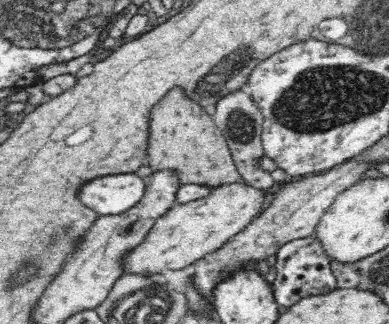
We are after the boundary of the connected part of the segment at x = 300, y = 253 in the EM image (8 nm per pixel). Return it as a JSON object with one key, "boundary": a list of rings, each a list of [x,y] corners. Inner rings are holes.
{"boundary":[[[315,235],[286,243],[276,253],[276,277],[272,286],[275,301],[279,305],[291,307],[300,299],[312,295],[325,295],[337,289],[337,280],[333,275],[330,259],[325,250],[318,245]]]}

